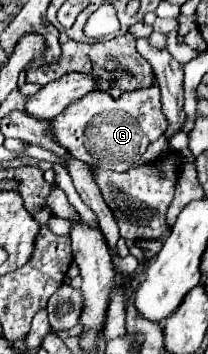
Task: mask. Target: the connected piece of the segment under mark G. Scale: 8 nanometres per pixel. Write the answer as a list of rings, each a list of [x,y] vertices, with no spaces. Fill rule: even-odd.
[[[151,86],[137,92],[125,92],[119,98],[93,90],[69,104],[59,116],[51,118],[49,126],[53,142],[63,146],[73,158],[95,164],[101,170],[125,172],[145,154],[147,146],[165,132],[167,122],[161,114],[159,90],[157,86]]]

